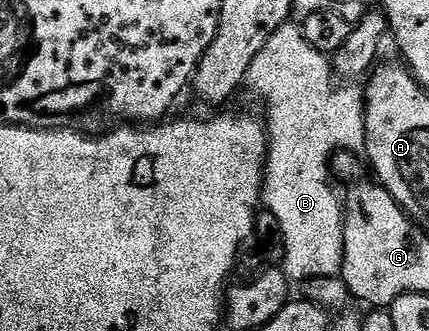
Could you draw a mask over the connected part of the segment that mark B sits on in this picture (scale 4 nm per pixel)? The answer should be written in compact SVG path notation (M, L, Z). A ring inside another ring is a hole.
M295 23L283 24L269 37L248 71L247 87L253 88L268 107L268 160L264 164L262 204L272 212L281 227L284 245L282 269L289 281L328 280L339 277L344 266L344 205L332 189L330 165L338 150L359 153L364 146L364 93L359 83L348 82L336 88L338 77L331 59L306 42Z

